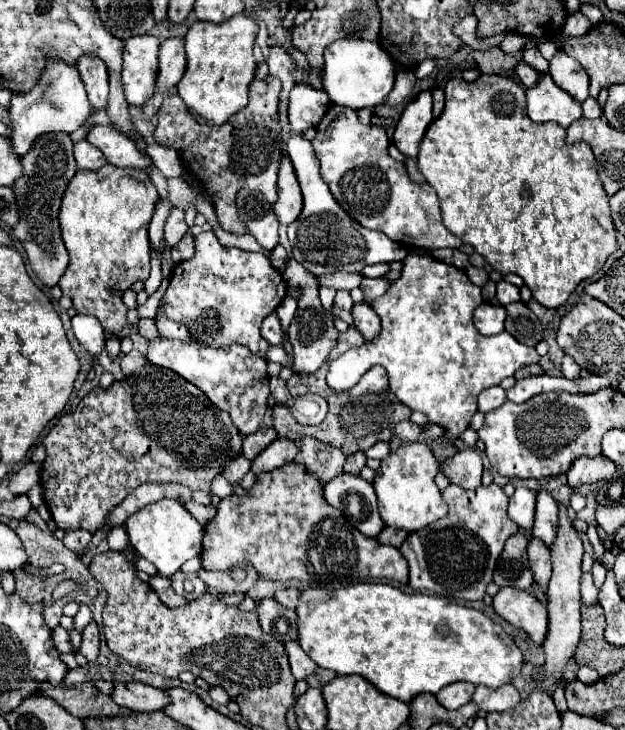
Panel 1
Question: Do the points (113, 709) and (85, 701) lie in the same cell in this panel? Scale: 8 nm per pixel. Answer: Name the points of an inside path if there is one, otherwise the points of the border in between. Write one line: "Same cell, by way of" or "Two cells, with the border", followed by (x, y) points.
Same cell, by way of (101, 701)

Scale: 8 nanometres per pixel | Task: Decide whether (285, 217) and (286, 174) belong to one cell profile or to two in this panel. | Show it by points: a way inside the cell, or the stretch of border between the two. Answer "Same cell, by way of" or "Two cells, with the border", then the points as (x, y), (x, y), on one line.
Same cell, by way of (288, 196)

